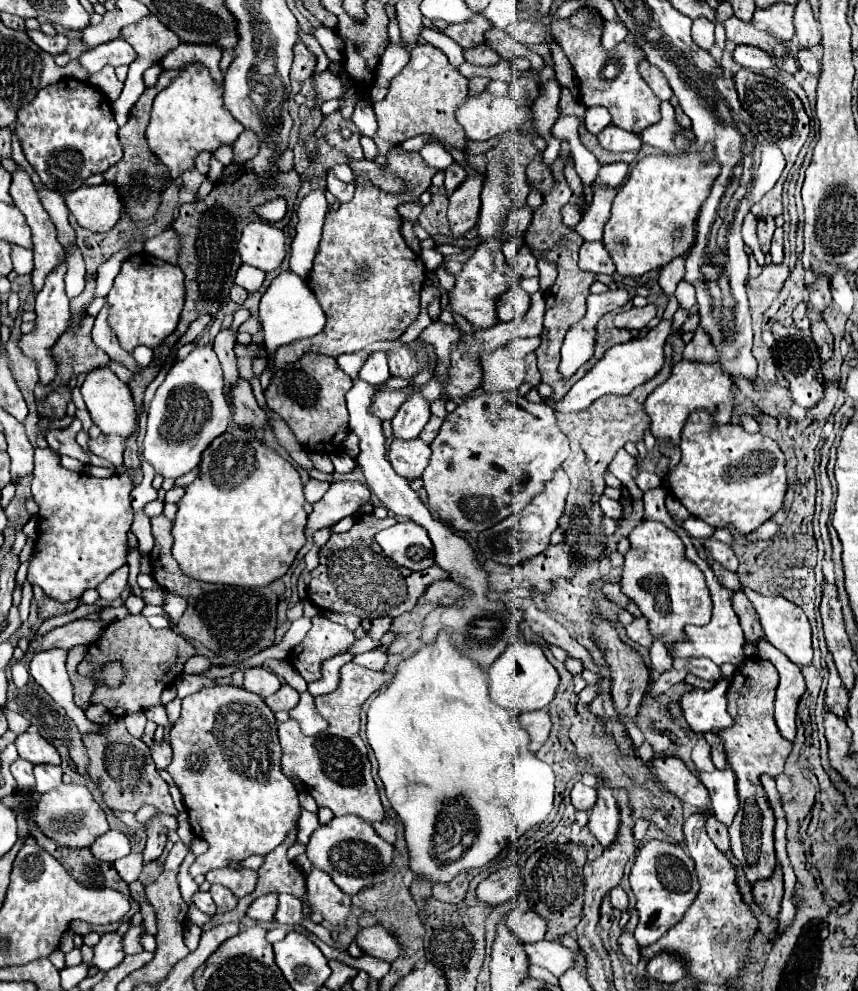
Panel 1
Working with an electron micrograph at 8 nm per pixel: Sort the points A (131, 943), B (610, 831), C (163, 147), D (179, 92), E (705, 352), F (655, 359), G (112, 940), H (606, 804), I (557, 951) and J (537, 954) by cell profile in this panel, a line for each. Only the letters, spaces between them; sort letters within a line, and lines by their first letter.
A
B H
C D
E
F
G
I J

